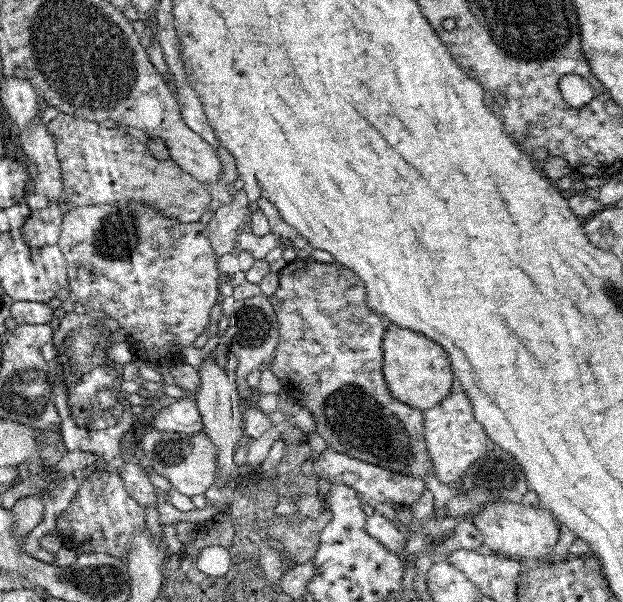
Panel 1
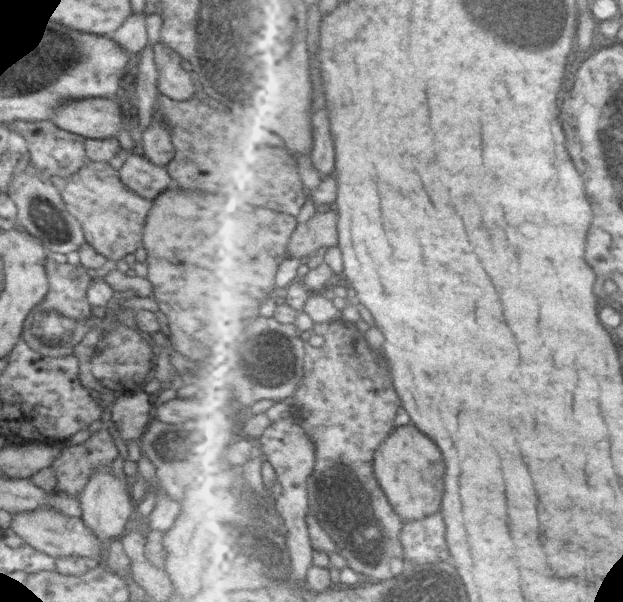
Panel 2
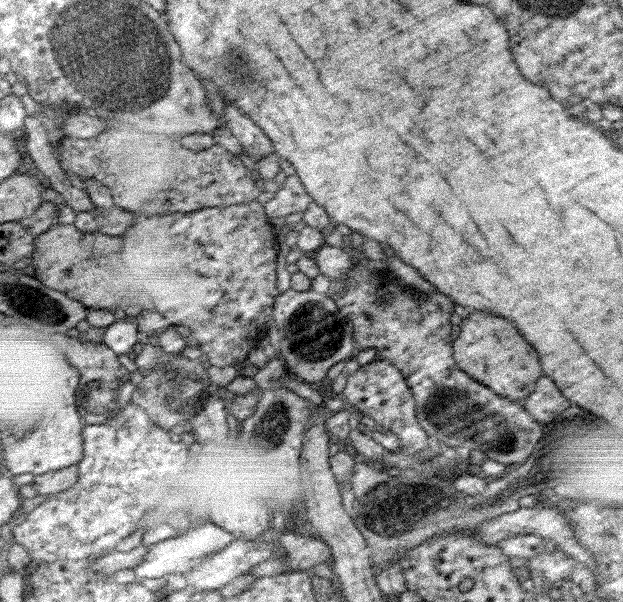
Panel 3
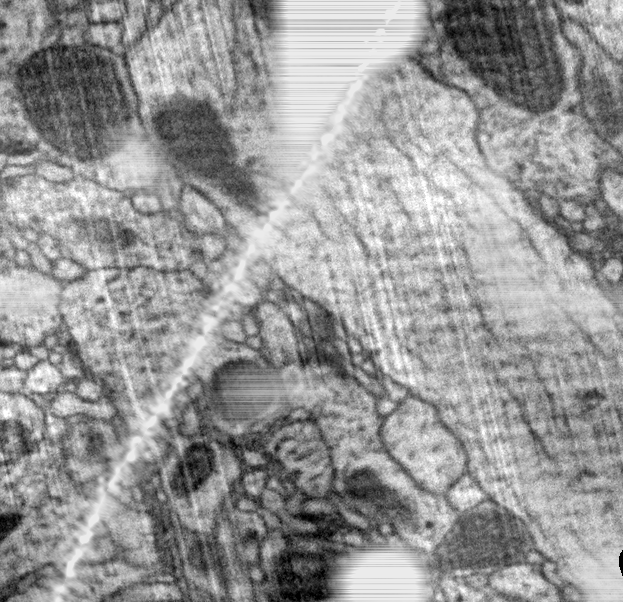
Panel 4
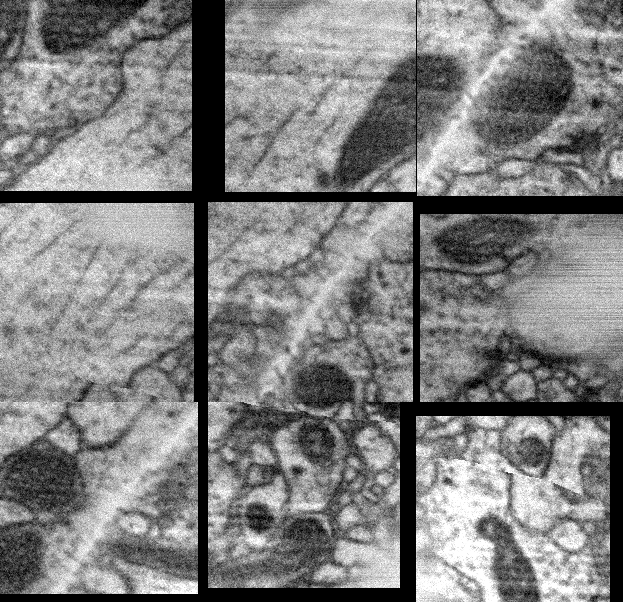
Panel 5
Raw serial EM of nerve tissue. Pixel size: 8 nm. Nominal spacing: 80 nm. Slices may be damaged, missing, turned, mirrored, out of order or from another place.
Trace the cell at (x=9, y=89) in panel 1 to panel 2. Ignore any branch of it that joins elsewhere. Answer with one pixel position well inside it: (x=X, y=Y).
(x=176, y=83)

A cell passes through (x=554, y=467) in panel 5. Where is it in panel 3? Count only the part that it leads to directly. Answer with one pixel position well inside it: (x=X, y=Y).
(x=44, y=430)

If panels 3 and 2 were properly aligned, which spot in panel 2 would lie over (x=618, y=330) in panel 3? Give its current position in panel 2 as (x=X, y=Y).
(x=527, y=522)

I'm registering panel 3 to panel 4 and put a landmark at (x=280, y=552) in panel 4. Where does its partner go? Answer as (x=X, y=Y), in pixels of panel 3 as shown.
(x=376, y=489)

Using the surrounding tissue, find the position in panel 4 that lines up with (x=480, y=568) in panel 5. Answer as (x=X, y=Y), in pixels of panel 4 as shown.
(x=20, y=563)

